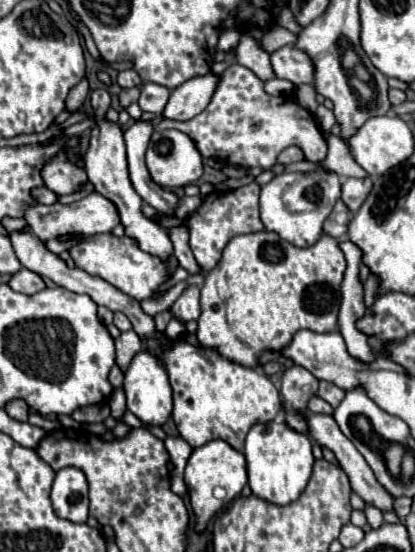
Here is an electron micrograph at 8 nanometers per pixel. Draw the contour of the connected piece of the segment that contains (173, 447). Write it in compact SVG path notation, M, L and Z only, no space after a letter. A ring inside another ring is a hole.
M167 436L165 438L165 448L169 452L169 458L171 458L171 464L173 464L173 470L171 470L171 490L179 496L183 496L187 492L185 488L185 482L183 482L183 470L185 470L185 462L189 460L193 448L183 440L183 438L173 438L173 436Z

